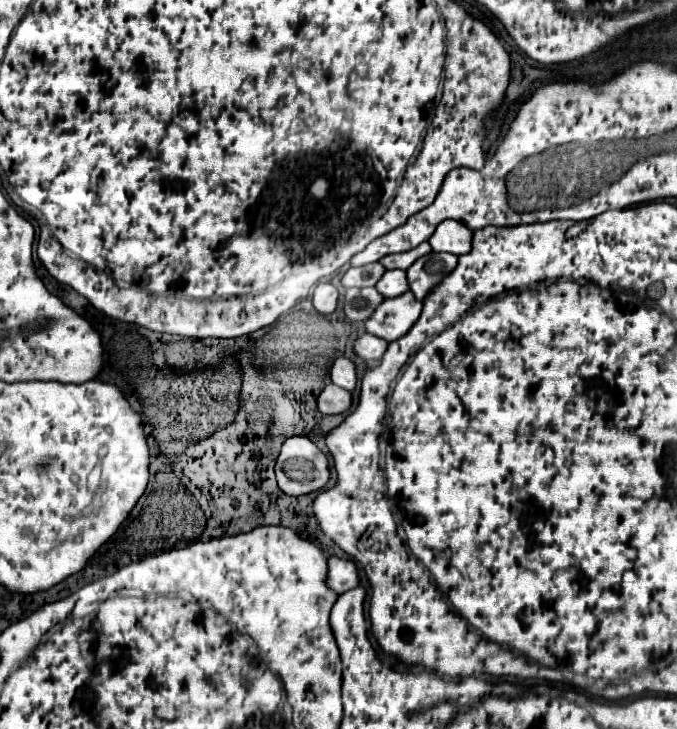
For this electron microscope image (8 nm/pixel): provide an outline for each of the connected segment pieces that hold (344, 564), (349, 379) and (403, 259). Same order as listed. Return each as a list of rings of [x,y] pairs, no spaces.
[[[338,556],[328,558],[328,588],[336,594],[344,594],[358,586],[358,570],[352,560],[342,560]]]
[[[338,356],[334,364],[330,366],[330,380],[336,386],[352,392],[356,388],[356,370],[354,370],[352,360],[348,360],[346,356]]]
[[[422,242],[422,246],[418,246],[418,250],[406,250],[406,252],[402,252],[402,254],[388,254],[386,258],[382,258],[380,262],[382,262],[382,266],[384,268],[402,268],[402,270],[408,270],[412,264],[414,264],[414,260],[418,260],[420,256],[424,256],[424,254],[428,254],[432,248],[430,248],[430,244],[428,242]]]

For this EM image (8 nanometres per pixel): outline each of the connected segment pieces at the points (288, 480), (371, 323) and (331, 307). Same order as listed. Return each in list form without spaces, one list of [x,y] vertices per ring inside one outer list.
[[[290,436],[276,460],[276,478],[290,496],[310,494],[328,484],[328,458],[306,436]]]
[[[408,290],[396,298],[382,300],[382,306],[374,310],[374,314],[364,322],[364,326],[366,332],[384,338],[386,342],[394,342],[416,324],[420,314],[422,302],[418,302]]]
[[[320,282],[314,288],[312,302],[320,314],[332,314],[336,310],[336,304],[338,304],[338,290],[330,282]]]

